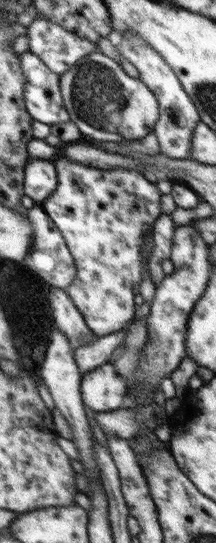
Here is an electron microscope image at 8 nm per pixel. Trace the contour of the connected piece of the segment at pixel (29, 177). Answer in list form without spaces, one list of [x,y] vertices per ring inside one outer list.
[[[31,160],[24,171],[25,194],[35,202],[44,201],[56,189],[57,171],[51,162]]]

